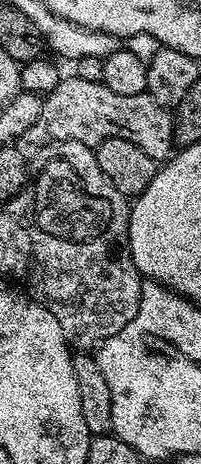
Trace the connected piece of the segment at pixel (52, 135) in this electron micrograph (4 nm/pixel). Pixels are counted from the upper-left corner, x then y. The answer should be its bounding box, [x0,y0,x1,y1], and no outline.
[26,77,175,161]

